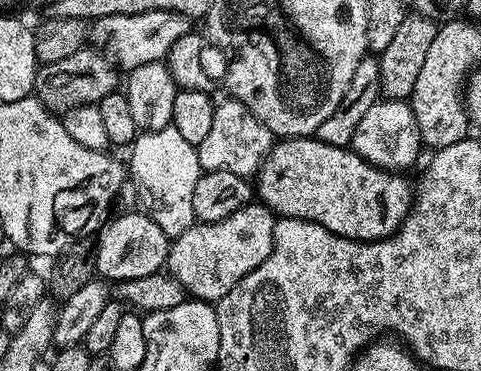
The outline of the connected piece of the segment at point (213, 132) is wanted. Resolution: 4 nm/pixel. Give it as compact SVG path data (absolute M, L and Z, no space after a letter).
M229 97L223 99L223 103L219 102L214 108L212 125L209 127L208 134L204 136L204 141L196 144L202 170L236 173L243 177L257 176L259 169L262 168L263 161L266 159L266 154L274 148L276 136L239 99L231 99Z

